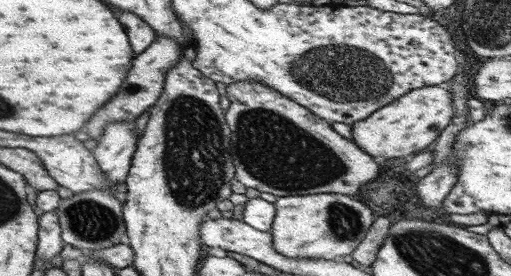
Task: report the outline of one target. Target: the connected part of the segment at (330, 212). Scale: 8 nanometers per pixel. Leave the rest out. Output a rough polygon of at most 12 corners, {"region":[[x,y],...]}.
{"region":[[341,194],[278,197],[268,231],[290,259],[351,254],[374,219]]}

